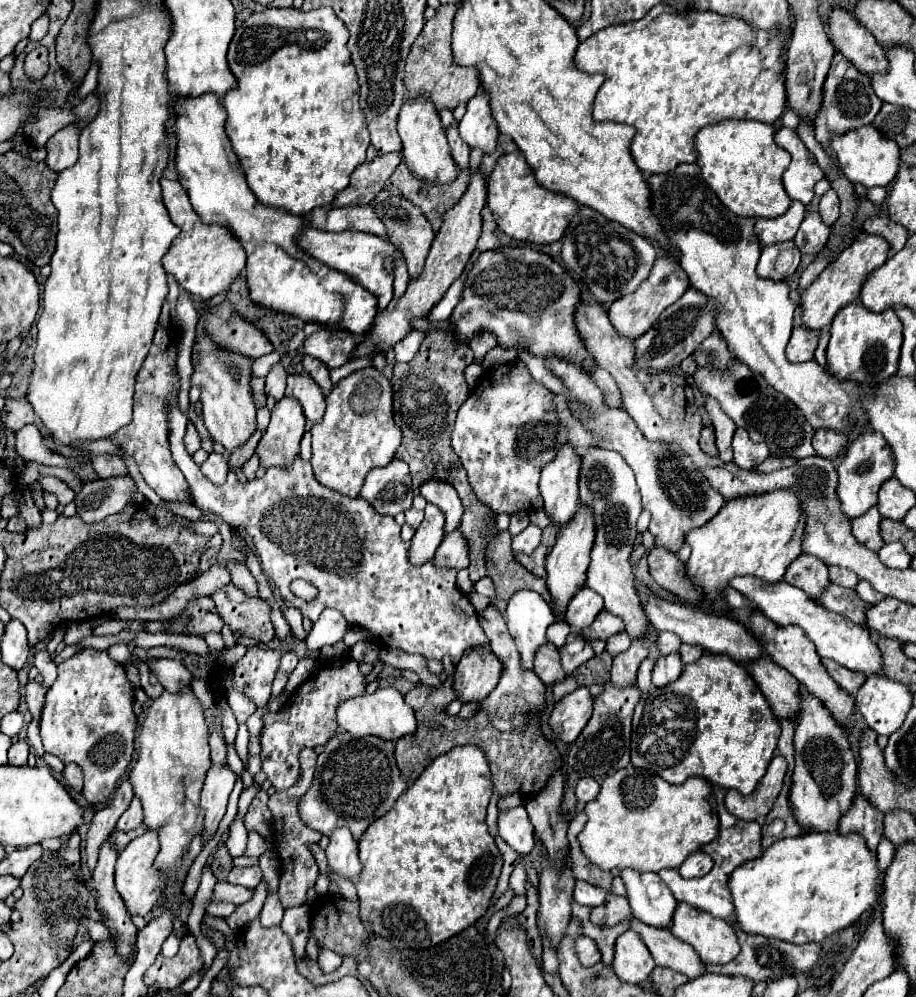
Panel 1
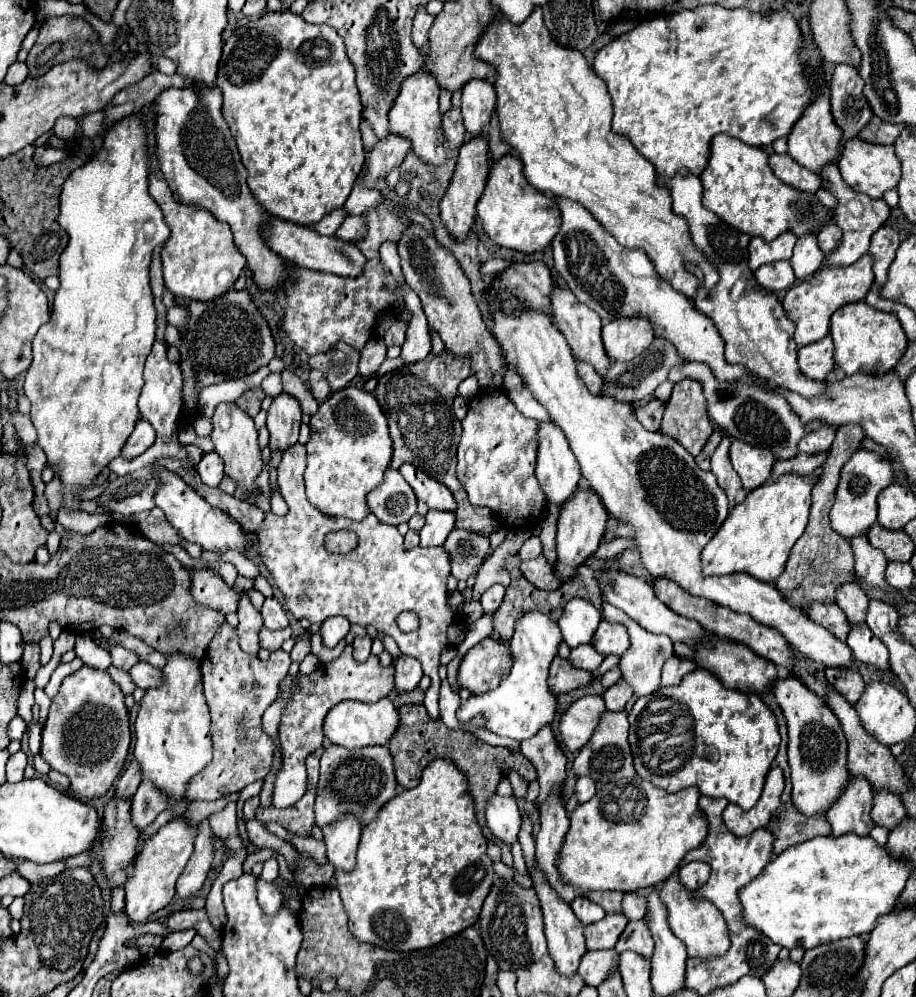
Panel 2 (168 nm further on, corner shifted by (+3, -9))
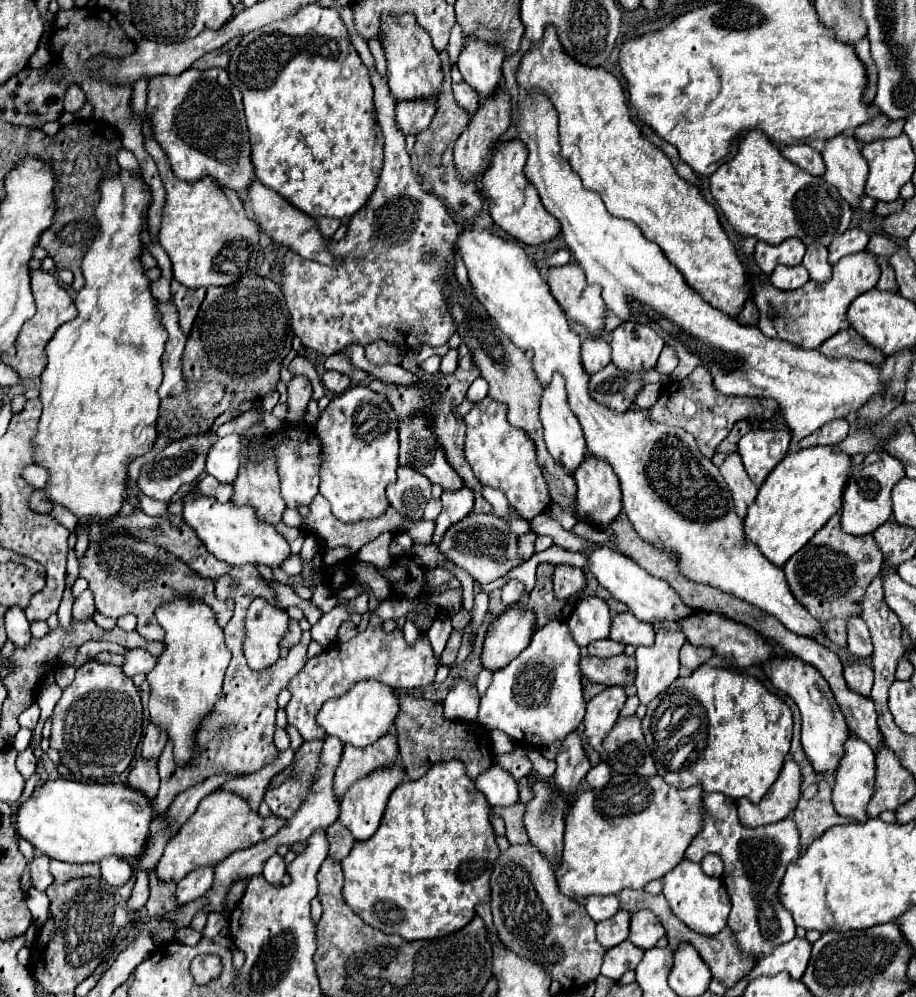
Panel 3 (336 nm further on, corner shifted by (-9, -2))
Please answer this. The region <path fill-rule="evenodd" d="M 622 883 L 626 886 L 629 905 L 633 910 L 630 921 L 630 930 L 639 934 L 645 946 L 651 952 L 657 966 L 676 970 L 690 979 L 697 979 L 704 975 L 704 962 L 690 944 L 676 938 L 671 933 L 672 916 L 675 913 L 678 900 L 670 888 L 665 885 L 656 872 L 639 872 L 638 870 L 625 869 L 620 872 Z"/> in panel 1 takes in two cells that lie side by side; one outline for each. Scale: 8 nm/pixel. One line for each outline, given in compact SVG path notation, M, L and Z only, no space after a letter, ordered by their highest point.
M625 869L620 872L622 883L626 886L626 893L629 905L633 910L633 917L641 920L644 924L656 928L670 929L672 925L672 916L675 913L678 900L676 900L670 888L665 885L656 872L639 872L638 870Z
M632 917L630 930L639 934L657 966L676 970L690 979L704 975L704 962L695 949L673 936L670 929L649 926Z

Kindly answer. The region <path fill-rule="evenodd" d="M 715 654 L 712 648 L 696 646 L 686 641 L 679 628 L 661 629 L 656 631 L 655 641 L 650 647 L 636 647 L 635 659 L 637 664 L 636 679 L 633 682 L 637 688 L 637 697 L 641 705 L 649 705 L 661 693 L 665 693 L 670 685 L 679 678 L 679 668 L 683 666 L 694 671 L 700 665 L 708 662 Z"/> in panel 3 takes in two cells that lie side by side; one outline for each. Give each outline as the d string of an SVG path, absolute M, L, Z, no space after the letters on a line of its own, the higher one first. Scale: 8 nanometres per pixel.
M679 628L661 629L656 631L655 641L650 647L636 647L635 659L637 664L636 679L633 682L637 688L637 697L641 705L649 705L661 693L665 693L670 685L679 678L679 653L686 637Z
M687 641L682 645L682 649L680 650L679 663L684 668L694 671L700 665L708 662L713 654L715 654L715 652L712 648L707 646L696 646Z

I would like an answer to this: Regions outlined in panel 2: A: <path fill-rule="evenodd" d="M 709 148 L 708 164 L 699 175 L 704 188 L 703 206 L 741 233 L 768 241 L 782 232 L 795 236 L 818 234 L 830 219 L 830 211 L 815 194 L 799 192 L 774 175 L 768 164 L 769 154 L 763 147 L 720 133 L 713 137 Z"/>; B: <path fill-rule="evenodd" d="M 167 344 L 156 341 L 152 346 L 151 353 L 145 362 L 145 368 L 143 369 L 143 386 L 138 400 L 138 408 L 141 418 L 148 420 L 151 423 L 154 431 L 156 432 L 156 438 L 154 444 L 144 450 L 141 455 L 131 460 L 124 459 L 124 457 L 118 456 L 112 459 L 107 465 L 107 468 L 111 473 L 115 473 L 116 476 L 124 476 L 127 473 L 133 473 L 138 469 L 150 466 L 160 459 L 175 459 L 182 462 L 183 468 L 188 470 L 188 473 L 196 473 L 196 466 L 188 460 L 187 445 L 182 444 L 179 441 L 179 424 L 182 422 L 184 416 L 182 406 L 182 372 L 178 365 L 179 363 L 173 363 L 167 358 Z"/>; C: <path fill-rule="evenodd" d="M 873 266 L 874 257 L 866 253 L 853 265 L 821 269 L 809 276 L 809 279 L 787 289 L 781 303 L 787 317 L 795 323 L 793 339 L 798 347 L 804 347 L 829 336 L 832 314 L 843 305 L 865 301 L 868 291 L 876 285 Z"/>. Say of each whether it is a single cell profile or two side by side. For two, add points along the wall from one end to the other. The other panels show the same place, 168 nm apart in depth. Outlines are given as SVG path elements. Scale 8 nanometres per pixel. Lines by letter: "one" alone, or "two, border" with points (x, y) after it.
A: one
B: one
C: one

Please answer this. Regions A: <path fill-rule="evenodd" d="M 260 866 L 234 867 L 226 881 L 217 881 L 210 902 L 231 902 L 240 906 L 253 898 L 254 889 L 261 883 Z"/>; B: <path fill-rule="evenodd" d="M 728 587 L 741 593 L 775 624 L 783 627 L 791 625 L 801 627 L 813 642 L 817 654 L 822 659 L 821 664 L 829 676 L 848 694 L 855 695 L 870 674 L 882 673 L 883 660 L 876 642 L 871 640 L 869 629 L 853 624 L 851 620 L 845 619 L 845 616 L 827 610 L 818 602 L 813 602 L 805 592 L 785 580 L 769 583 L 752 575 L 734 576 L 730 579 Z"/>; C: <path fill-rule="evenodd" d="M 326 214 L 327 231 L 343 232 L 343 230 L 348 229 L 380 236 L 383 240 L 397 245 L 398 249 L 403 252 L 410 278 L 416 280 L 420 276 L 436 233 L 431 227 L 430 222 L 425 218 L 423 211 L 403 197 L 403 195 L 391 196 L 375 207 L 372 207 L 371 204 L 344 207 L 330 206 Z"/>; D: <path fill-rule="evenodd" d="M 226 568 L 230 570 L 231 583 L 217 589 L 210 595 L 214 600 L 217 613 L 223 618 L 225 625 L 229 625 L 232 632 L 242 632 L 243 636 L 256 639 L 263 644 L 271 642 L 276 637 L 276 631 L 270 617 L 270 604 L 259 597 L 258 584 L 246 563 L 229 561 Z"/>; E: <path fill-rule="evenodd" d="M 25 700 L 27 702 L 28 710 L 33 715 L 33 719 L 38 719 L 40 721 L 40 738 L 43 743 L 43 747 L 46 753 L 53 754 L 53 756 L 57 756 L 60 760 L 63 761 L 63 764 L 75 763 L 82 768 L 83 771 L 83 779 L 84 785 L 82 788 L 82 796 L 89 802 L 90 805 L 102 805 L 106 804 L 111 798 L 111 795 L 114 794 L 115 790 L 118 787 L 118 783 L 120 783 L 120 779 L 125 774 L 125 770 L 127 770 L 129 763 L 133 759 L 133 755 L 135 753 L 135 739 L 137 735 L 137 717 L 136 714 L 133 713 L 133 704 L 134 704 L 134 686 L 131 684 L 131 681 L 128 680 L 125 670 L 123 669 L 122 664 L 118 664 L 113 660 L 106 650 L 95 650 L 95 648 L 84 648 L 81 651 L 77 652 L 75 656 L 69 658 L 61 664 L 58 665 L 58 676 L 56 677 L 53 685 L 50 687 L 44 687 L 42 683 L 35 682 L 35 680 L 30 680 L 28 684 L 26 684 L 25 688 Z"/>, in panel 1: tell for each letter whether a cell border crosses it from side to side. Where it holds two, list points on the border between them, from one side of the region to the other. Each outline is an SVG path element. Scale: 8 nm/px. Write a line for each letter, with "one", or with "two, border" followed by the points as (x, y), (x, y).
A: two, border (225, 881), (239, 884), (253, 889)
B: two, border (822, 659), (825, 657), (833, 659), (845, 667), (855, 671), (862, 671), (867, 675)
C: two, border (374, 207), (374, 212), (384, 225), (388, 240)
D: two, border (231, 583), (234, 583), (247, 595), (257, 597)
E: two, border (48, 687), (44, 703), (39, 719)

